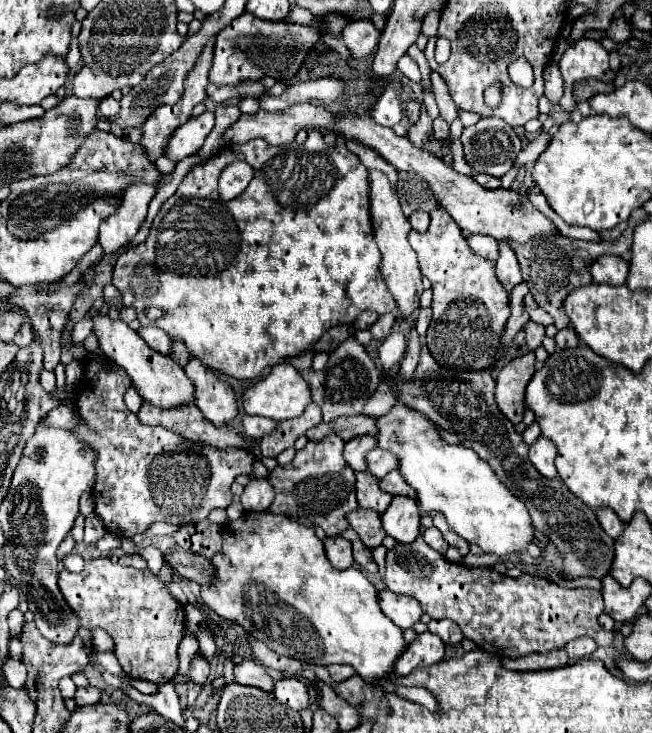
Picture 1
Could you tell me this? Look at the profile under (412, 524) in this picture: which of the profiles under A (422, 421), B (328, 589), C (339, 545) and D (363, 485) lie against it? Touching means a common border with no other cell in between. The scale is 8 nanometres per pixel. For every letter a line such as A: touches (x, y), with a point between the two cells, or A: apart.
A: touches (418, 505)
B: apart
C: apart
D: touches (388, 506)

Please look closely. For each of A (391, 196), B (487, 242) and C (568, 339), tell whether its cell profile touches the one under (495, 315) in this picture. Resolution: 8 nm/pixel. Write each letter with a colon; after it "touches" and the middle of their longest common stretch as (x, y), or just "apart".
A: touches (415, 253)
B: touches (475, 253)
C: apart

